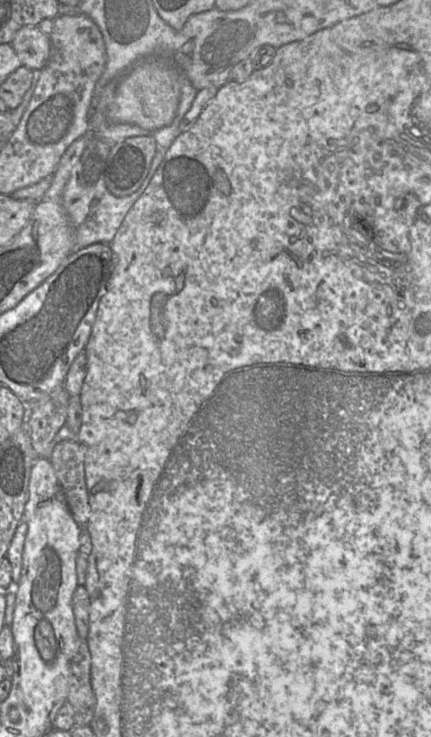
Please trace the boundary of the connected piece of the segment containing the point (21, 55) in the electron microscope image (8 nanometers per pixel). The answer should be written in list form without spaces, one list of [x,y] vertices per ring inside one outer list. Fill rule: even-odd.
[[[23,26],[10,43],[22,65],[31,70],[42,69],[50,57],[50,38],[36,26]]]

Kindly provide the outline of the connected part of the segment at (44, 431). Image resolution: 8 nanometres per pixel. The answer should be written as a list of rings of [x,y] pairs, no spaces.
[[[63,385],[27,405],[26,425],[39,458],[59,430],[67,424],[68,404],[69,395]]]

